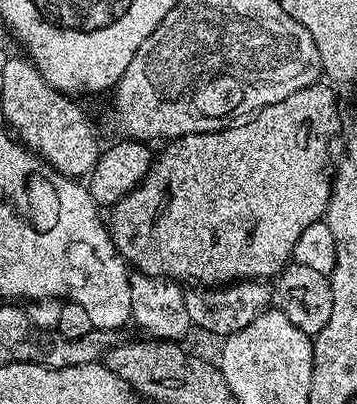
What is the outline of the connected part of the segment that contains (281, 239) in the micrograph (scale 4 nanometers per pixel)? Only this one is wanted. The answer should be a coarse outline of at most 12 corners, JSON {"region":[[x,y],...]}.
{"region":[[327,84],[169,140],[107,214],[145,277],[283,273],[332,194]]}

